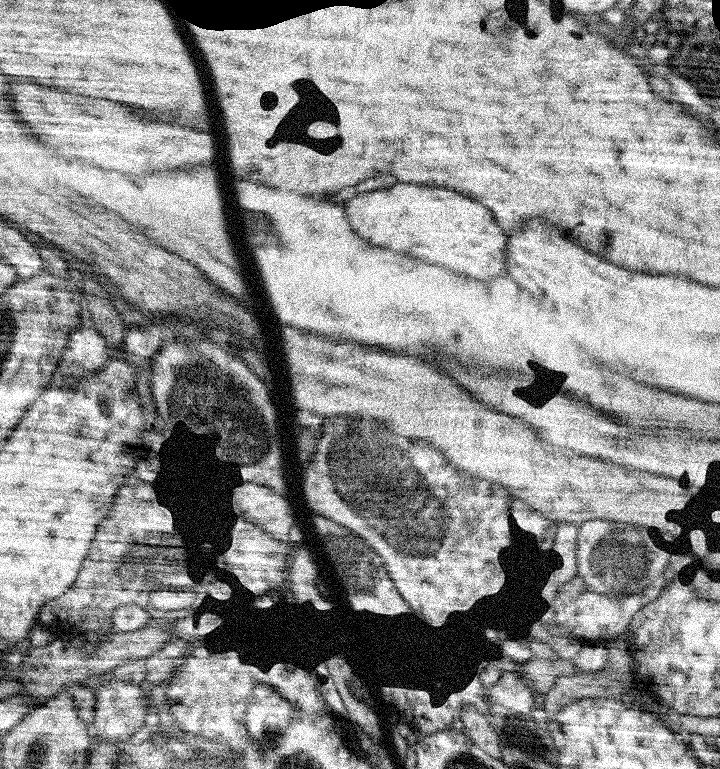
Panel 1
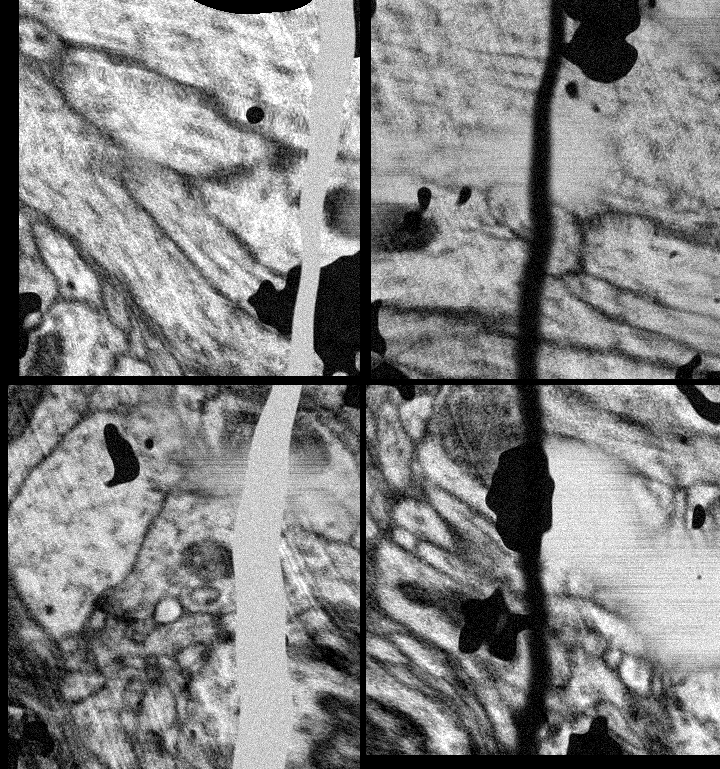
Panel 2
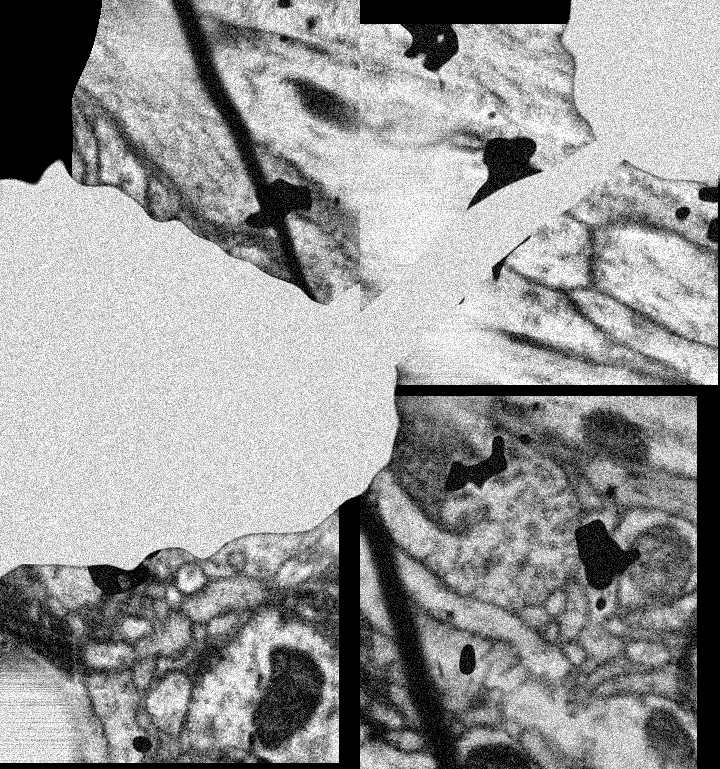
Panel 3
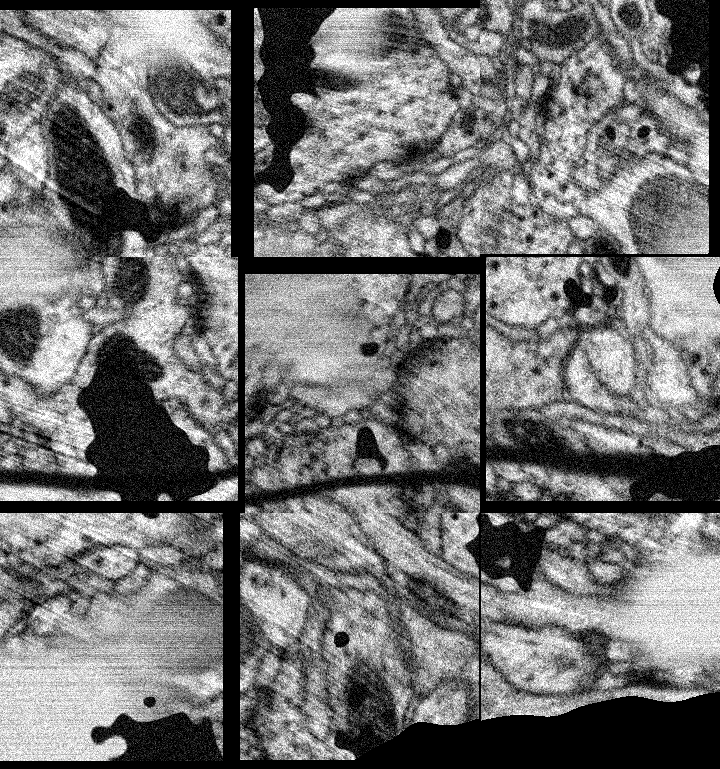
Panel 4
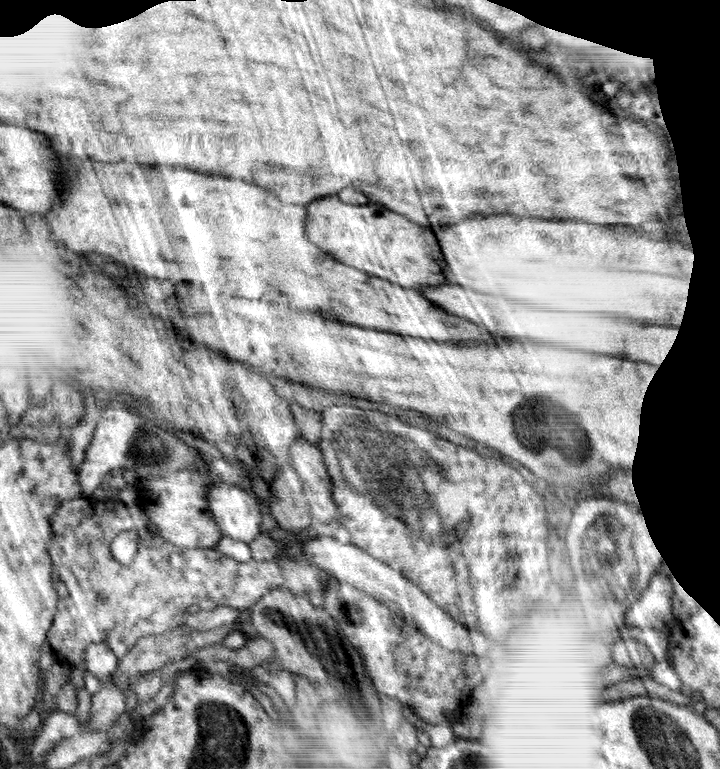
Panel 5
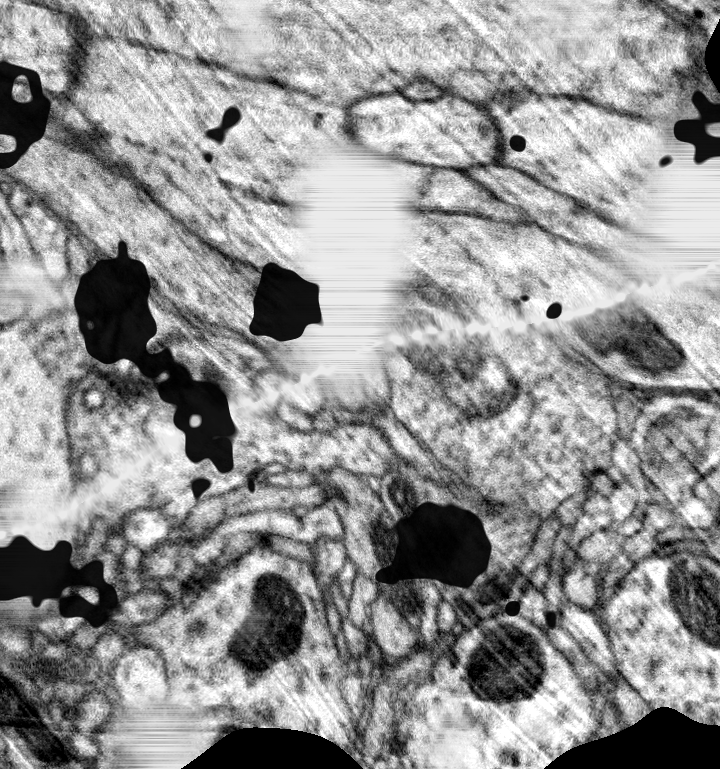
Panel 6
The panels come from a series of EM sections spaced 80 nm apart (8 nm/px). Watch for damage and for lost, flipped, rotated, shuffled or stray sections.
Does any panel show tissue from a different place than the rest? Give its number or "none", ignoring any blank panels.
4

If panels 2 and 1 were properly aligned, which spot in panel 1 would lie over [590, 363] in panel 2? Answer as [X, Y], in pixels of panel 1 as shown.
[514, 376]

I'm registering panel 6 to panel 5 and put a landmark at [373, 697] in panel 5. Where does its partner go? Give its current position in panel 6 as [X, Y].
[416, 583]

